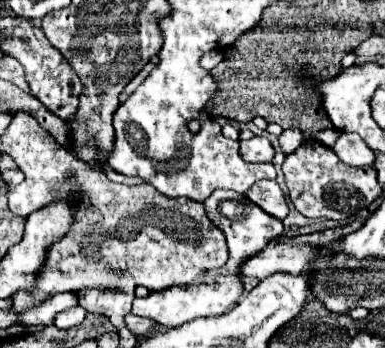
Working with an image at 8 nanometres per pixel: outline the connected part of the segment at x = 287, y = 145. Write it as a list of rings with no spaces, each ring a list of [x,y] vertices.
[[[295,128],[283,130],[283,134],[279,136],[279,144],[281,144],[281,148],[283,148],[283,152],[285,152],[285,154],[295,152],[295,150],[301,146],[301,142],[303,142],[303,140],[305,140],[305,138],[303,138],[303,134],[301,134],[299,130],[295,130]]]

